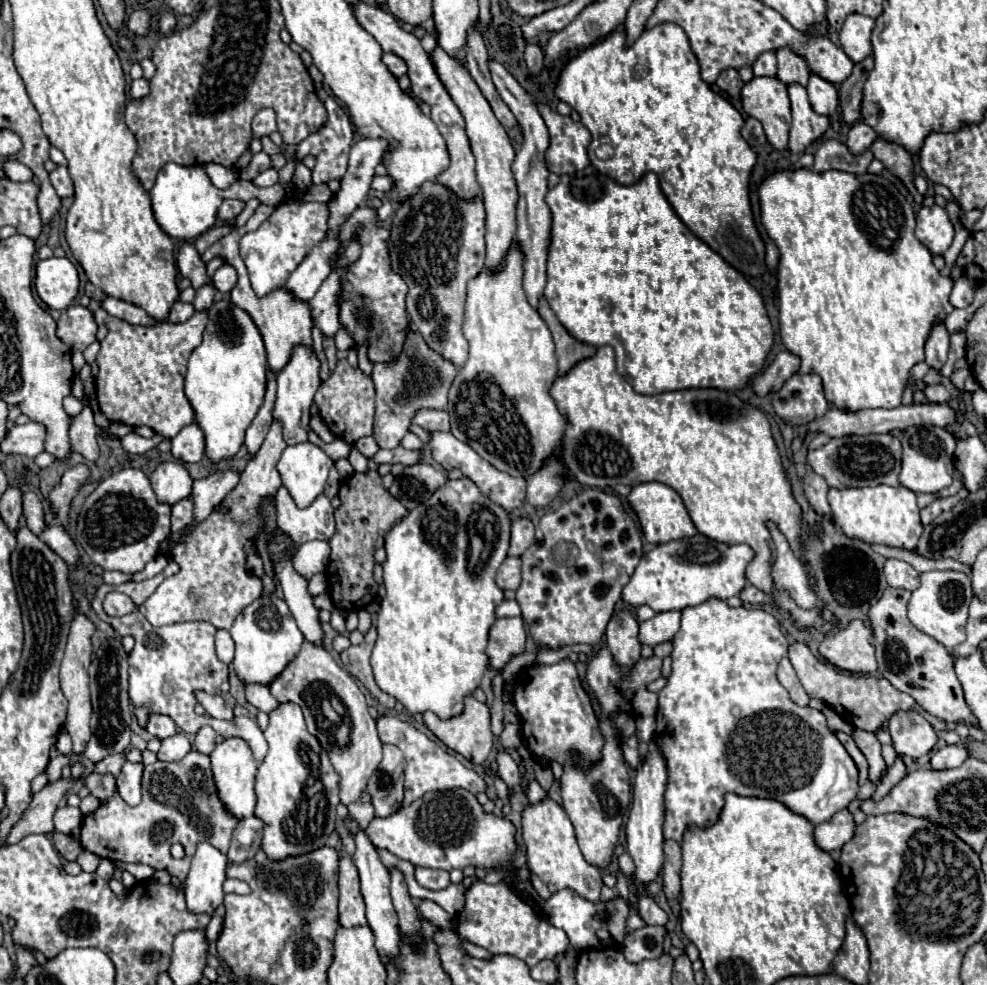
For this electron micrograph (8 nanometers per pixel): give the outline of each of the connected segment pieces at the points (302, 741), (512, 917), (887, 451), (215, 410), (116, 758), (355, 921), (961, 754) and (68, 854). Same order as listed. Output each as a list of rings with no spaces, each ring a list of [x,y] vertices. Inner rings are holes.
[[[280,704],[278,710],[270,714],[270,724],[264,730],[264,738],[268,742],[268,754],[264,762],[258,766],[256,774],[256,816],[264,822],[264,838],[262,838],[262,850],[270,860],[286,860],[288,856],[302,856],[308,852],[314,852],[316,848],[322,848],[326,844],[326,838],[332,834],[336,826],[336,806],[340,804],[338,798],[338,774],[334,772],[328,754],[306,730],[306,722],[302,716],[302,710],[292,704]]]
[[[476,882],[466,892],[464,910],[458,914],[458,930],[462,938],[470,940],[476,946],[490,950],[492,954],[508,954],[524,960],[528,968],[534,968],[538,962],[554,958],[558,952],[566,952],[568,936],[548,924],[544,916],[524,902],[508,884],[484,884]]]
[[[890,434],[832,438],[826,446],[808,452],[808,466],[820,474],[830,488],[864,488],[864,486],[900,486],[900,440]]]
[[[214,302],[202,344],[188,360],[184,392],[194,408],[194,422],[204,432],[204,456],[218,464],[236,456],[244,444],[244,432],[264,404],[266,394],[266,350],[252,318],[232,302]]]
[[[122,754],[109,755],[108,758],[104,758],[102,762],[96,764],[94,772],[98,772],[98,774],[114,774],[114,777],[117,778],[125,761],[126,758]]]
[[[350,856],[340,858],[340,874],[338,874],[338,886],[340,886],[340,924],[344,928],[350,926],[366,926],[366,914],[364,914],[364,898],[360,894],[360,880],[358,870]]]
[[[944,746],[934,752],[930,766],[932,770],[946,770],[946,768],[956,768],[968,758],[968,752],[964,746]]]
[[[52,832],[52,842],[56,846],[56,850],[66,858],[66,860],[76,860],[78,854],[82,852],[80,842],[76,842],[72,836],[66,836],[62,832]]]

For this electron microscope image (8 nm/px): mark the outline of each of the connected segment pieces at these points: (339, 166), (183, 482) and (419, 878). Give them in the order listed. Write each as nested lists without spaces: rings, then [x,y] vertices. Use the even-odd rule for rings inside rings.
[[[332,96],[326,98],[324,102],[326,110],[328,110],[328,122],[324,124],[324,128],[320,128],[318,132],[310,134],[306,140],[302,140],[296,146],[296,154],[298,158],[304,158],[306,154],[312,154],[316,158],[316,166],[312,168],[312,182],[314,184],[326,184],[328,180],[334,178],[342,178],[346,168],[348,168],[348,152],[352,148],[352,140],[354,140],[354,132],[352,132],[352,124],[348,114],[336,104],[336,100]]]
[[[164,462],[150,474],[152,488],[156,498],[162,504],[174,506],[176,502],[190,498],[192,494],[192,478],[186,468],[178,462]]]
[[[416,866],[416,882],[428,890],[444,890],[450,886],[450,874],[446,870]]]

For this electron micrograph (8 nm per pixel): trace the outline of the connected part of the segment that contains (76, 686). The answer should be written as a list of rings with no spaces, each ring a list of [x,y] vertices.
[[[72,600],[76,616],[72,620],[70,626],[70,634],[68,634],[68,644],[66,644],[66,652],[64,652],[64,660],[62,660],[62,668],[60,668],[60,684],[62,684],[62,692],[68,698],[68,716],[64,722],[66,732],[72,738],[72,752],[74,754],[82,754],[88,740],[90,740],[93,732],[90,728],[90,716],[92,714],[91,695],[89,690],[89,674],[88,668],[92,662],[92,634],[96,630],[94,622],[78,612],[78,600]]]

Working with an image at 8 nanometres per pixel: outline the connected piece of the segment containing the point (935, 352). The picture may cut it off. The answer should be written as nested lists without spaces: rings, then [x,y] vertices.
[[[938,322],[932,328],[932,334],[926,342],[926,364],[930,368],[940,370],[948,358],[948,348],[950,348],[950,334],[948,334],[944,322]]]

